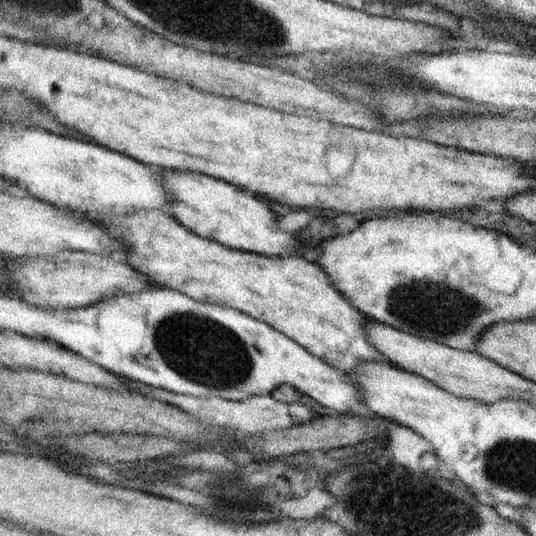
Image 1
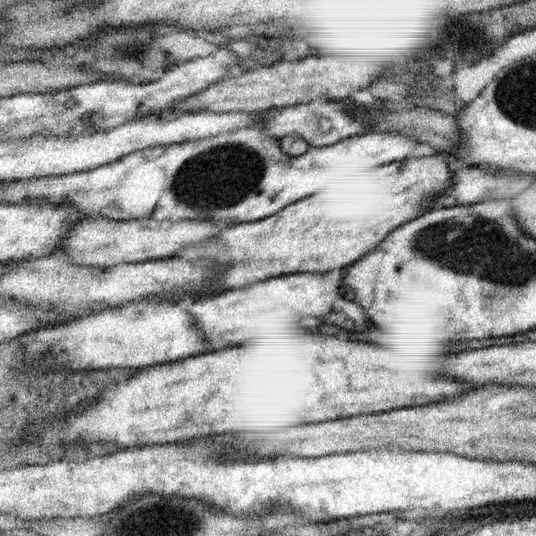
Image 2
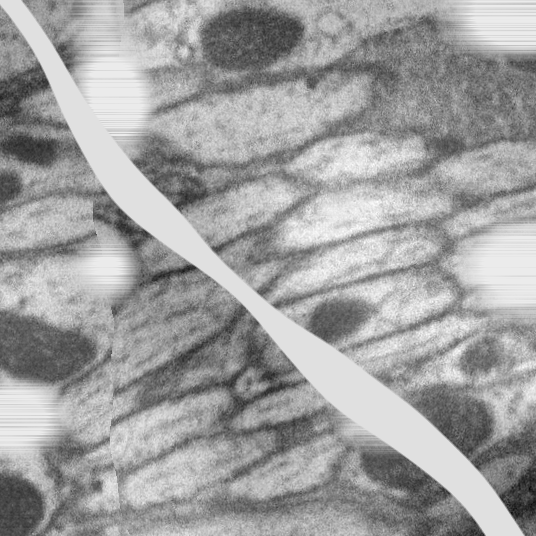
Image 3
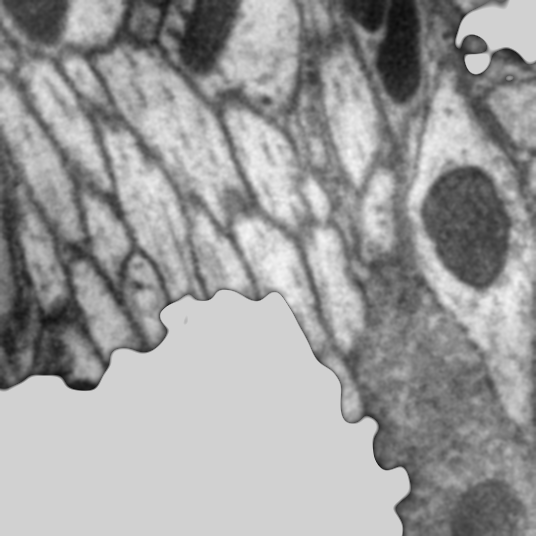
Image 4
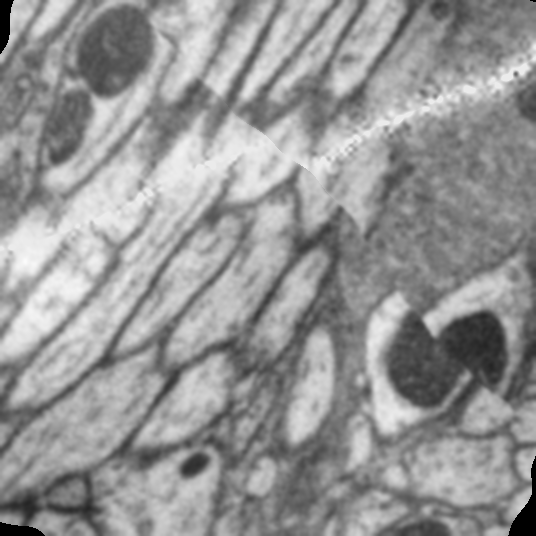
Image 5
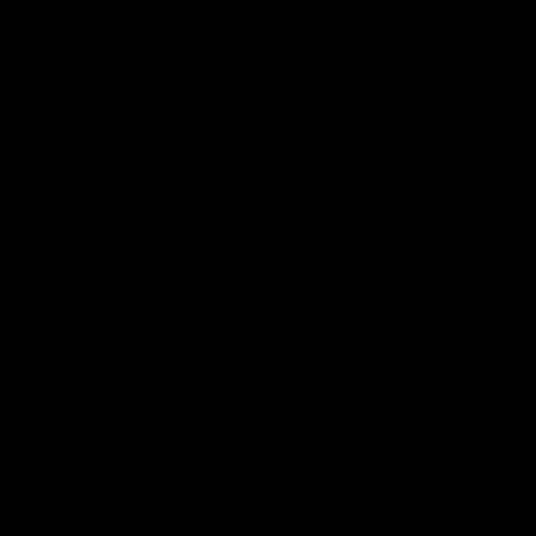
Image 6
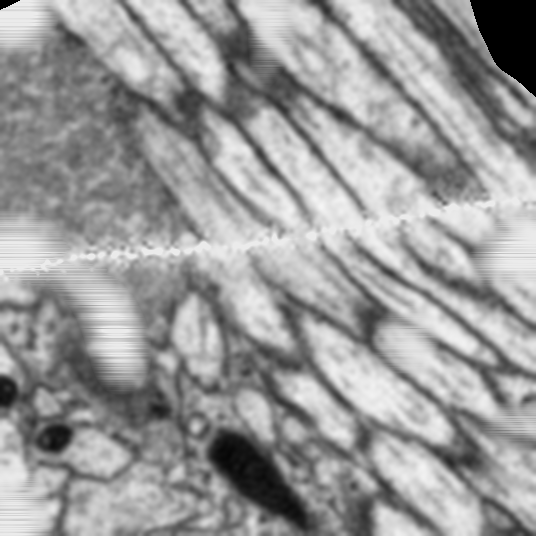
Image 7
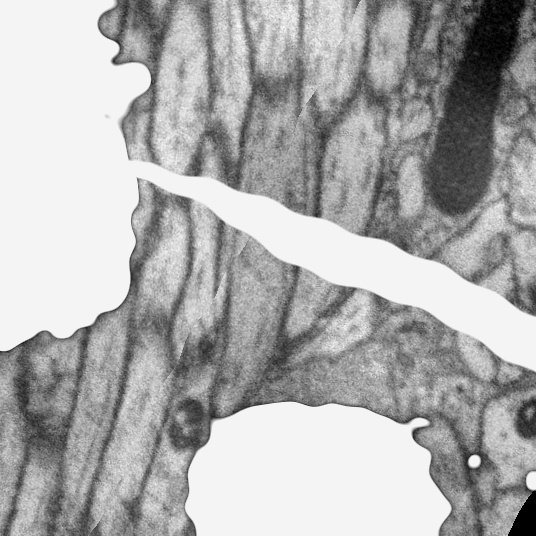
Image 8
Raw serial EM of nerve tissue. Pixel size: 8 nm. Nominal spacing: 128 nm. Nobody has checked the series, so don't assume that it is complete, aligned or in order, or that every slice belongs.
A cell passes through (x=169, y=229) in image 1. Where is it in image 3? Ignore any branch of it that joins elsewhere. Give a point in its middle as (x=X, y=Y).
(x=171, y=314)

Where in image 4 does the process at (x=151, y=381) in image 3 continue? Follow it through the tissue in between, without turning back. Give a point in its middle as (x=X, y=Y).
(x=79, y=71)

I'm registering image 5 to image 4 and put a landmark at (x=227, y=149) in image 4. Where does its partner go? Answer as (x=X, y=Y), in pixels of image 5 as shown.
(x=180, y=364)

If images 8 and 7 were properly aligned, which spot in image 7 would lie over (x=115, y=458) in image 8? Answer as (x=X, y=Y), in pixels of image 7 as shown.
(x=212, y=67)

